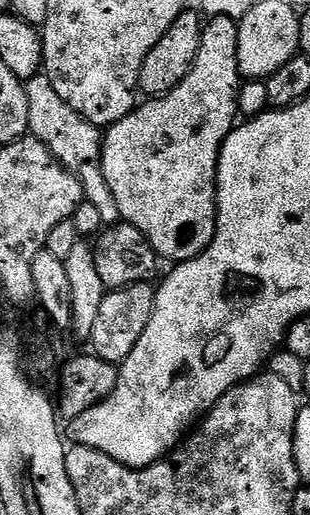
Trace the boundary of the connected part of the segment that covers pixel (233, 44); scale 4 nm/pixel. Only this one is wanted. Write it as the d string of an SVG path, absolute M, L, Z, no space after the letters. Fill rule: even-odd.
M229 17L206 20L201 49L193 69L167 95L148 98L112 127L106 128L103 138L103 171L109 191L117 201L122 222L136 227L149 241L160 260L174 265L195 259L213 241L217 210L219 155L237 123L241 76L237 61L239 24Z

